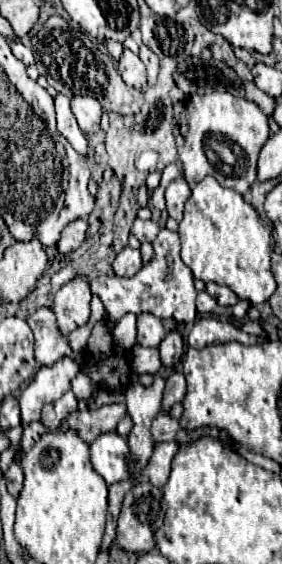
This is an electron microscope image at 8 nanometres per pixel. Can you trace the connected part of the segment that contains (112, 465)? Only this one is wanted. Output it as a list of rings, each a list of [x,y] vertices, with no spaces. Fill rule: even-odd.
[[[117,432],[97,436],[97,440],[89,444],[89,454],[95,472],[107,484],[115,484],[129,476],[129,446]]]

